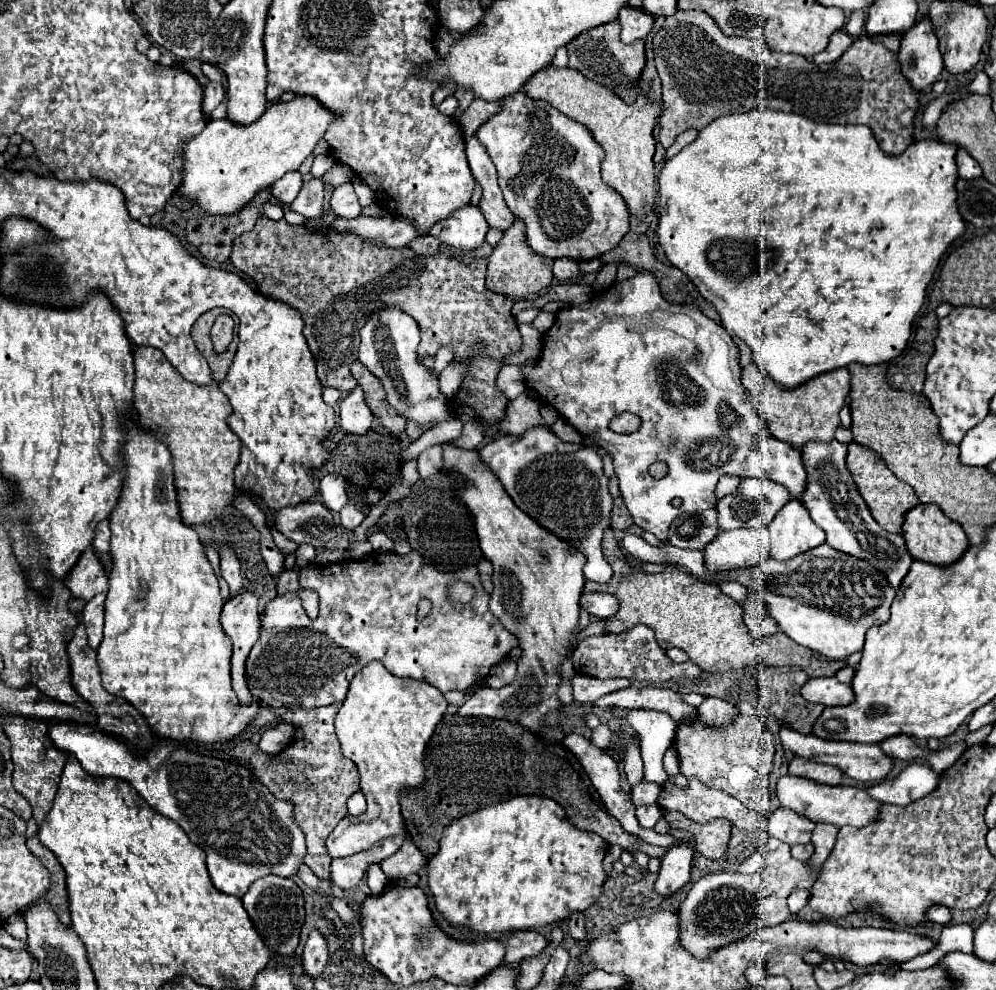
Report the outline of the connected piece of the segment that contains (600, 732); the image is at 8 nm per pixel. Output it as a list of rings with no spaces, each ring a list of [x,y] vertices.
[[[602,723],[598,726],[598,729],[593,730],[590,741],[597,747],[607,747],[611,740],[612,732],[610,728]]]

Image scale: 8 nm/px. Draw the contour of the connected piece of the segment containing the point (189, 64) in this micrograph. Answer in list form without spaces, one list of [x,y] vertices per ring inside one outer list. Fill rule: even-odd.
[[[186,59],[186,61],[184,61],[184,69],[186,69],[188,73],[192,73],[192,75],[198,79],[200,85],[206,85],[206,83],[208,83],[208,77],[202,73],[200,65],[202,65],[200,59]]]

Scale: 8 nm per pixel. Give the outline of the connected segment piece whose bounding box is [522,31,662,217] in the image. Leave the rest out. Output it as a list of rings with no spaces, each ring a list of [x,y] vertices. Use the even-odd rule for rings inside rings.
[[[654,31],[646,37],[646,69],[642,71],[642,91],[636,103],[628,105],[622,99],[614,97],[614,93],[606,91],[602,85],[594,83],[592,79],[586,79],[578,71],[554,69],[546,67],[534,75],[534,79],[528,79],[522,91],[534,99],[544,99],[552,103],[558,111],[562,111],[566,117],[586,125],[592,131],[592,137],[596,143],[604,149],[604,161],[602,161],[602,179],[606,185],[614,187],[620,195],[624,195],[624,201],[628,209],[636,217],[644,217],[654,209],[656,203],[656,169],[652,163],[654,155],[654,127],[660,117],[660,77],[654,67],[654,53],[652,53],[652,37]]]

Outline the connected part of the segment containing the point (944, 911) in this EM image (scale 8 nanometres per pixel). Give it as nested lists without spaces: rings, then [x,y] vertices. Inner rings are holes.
[[[932,907],[928,915],[934,923],[940,923],[940,925],[947,925],[952,919],[950,910],[947,907]]]

